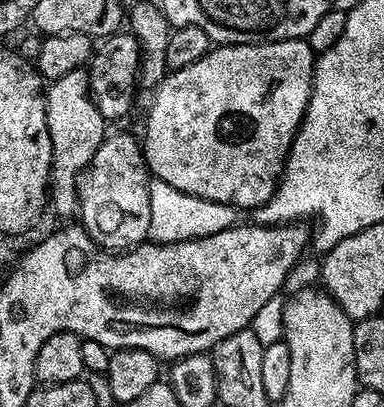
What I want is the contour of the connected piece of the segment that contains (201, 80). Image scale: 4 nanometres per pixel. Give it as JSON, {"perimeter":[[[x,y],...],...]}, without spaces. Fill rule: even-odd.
{"perimeter":[[[284,39],[274,43],[226,43],[214,46],[206,55],[199,57],[195,65],[187,65],[178,71],[169,71],[165,79],[152,92],[153,104],[149,107],[149,116],[145,119],[145,139],[143,135],[143,150],[145,166],[149,168],[152,178],[167,181],[175,189],[188,195],[194,195],[207,201],[228,203],[238,209],[262,207],[277,189],[277,184],[285,169],[285,159],[297,136],[298,129],[305,116],[305,110],[313,88],[313,65],[315,52],[310,49],[305,39]]]}

